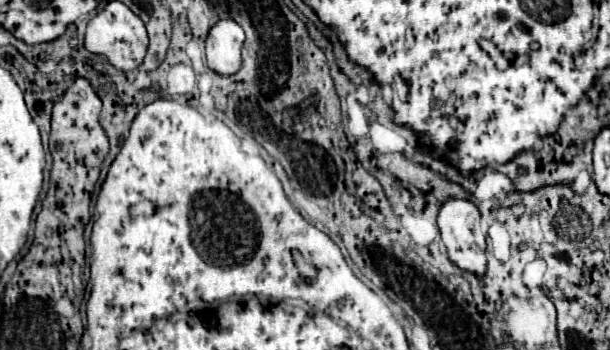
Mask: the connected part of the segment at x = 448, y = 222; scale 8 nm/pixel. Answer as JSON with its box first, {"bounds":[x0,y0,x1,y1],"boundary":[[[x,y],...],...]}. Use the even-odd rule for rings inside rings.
{"bounds":[438,198,486,278],"boundary":[[[448,198],[438,214],[438,226],[442,232],[442,242],[448,250],[448,258],[452,264],[456,264],[464,272],[472,272],[478,278],[484,278],[486,274],[486,242],[484,242],[484,232],[480,226],[480,212],[470,200],[456,200]]]}

